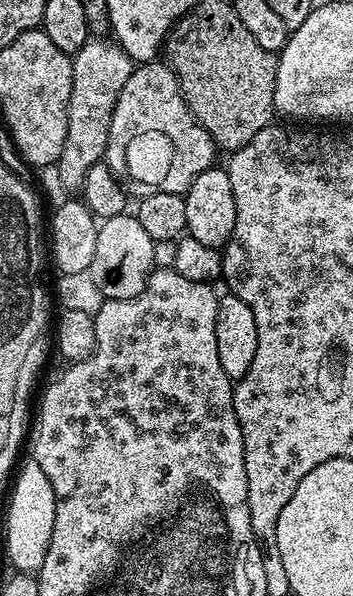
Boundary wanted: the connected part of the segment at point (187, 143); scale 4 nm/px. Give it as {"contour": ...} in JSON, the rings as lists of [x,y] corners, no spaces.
{"contour":[[[168,62],[134,66],[127,85],[123,85],[119,93],[119,101],[115,101],[109,126],[104,162],[112,171],[118,177],[124,176],[145,187],[146,192],[184,195],[199,173],[214,166],[216,155],[219,155],[217,144],[190,113],[177,85],[177,74]]]}

